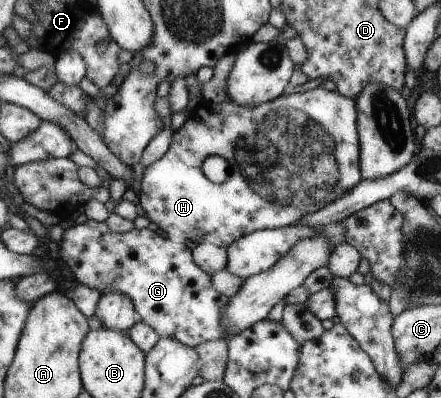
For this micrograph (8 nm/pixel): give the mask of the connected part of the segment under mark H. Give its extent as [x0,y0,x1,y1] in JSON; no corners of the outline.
[137,86,362,248]

